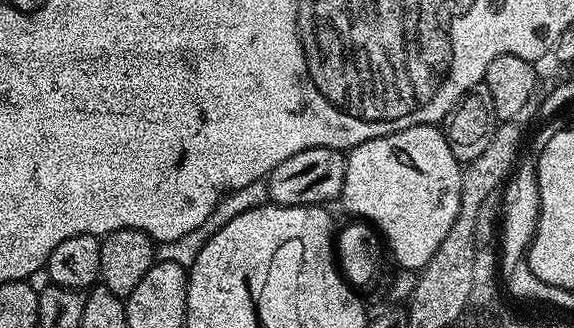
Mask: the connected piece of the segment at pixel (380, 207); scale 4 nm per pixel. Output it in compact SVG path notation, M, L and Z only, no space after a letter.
M438 125L410 126L401 132L386 134L373 140L365 140L360 146L351 147L346 155L345 184L341 203L356 219L366 220L391 245L391 254L395 257L396 267L420 271L433 252L441 248L441 240L453 228L461 208L461 180L463 166L453 156L451 145Z

